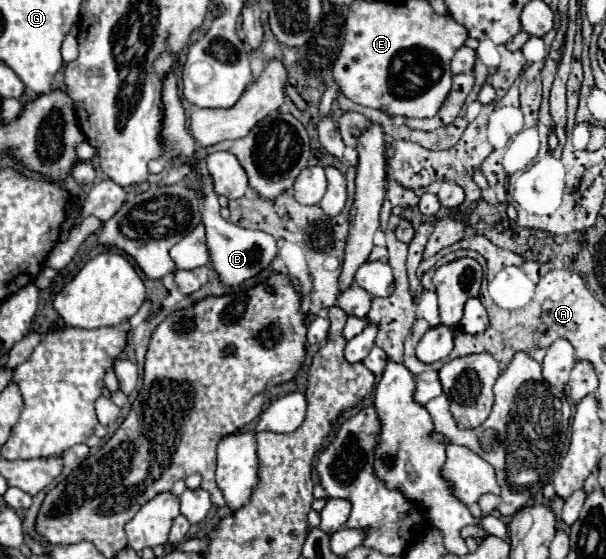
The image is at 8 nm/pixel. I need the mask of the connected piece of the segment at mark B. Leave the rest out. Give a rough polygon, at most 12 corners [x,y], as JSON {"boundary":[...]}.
{"boundary":[[204,175],[202,223],[222,285],[256,277],[278,253],[264,231],[222,219]]}

